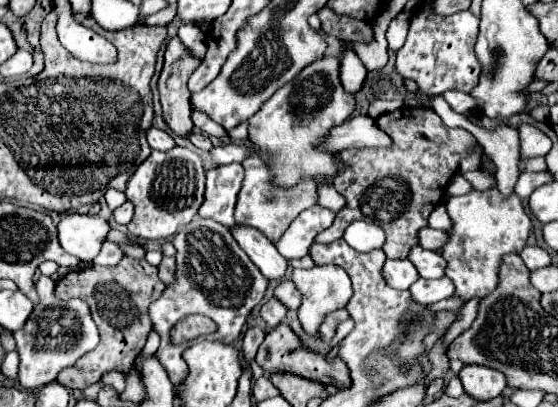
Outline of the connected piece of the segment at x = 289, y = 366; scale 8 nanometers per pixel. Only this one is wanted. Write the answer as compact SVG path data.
M287 321L279 323L277 327L273 327L265 335L263 343L259 345L255 361L267 375L273 375L277 371L289 371L291 375L301 375L305 379L315 379L315 381L319 381L321 385L327 385L327 387L335 387L335 389L349 387L349 369L345 367L345 361L339 359L339 357L329 359L327 355L321 355L321 353L309 349L307 345L303 345L299 335L287 325Z

